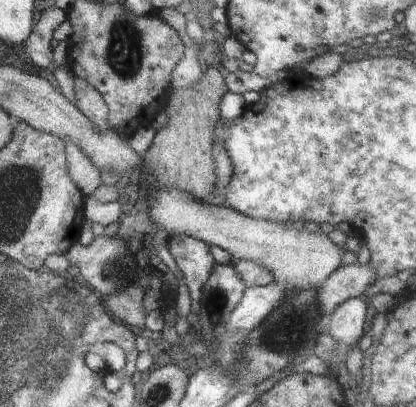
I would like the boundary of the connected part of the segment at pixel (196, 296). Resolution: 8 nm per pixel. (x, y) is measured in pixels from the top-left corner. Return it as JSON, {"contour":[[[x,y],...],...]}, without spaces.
{"contour":[[[175,235],[175,238],[171,238],[168,248],[179,268],[178,274],[191,295],[192,312],[197,314],[203,284],[215,268],[216,261],[206,243],[187,238],[185,235]]]}

